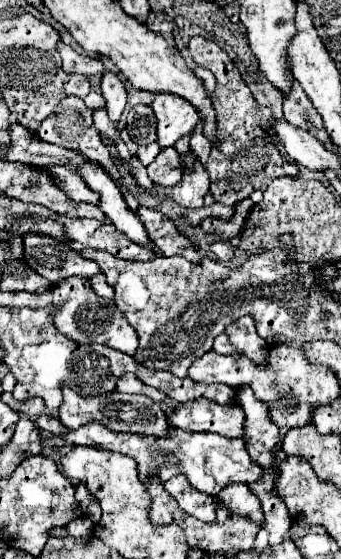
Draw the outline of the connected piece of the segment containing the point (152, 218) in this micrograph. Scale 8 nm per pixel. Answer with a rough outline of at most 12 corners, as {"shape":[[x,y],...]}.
{"shape":[[138,207],[138,219],[160,255],[182,255],[198,263],[202,255],[180,235],[172,219]]}

